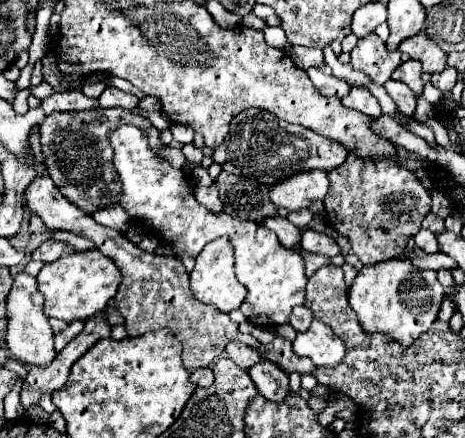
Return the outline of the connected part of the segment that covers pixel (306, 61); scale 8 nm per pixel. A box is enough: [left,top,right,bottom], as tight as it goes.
[289,47,332,75]

